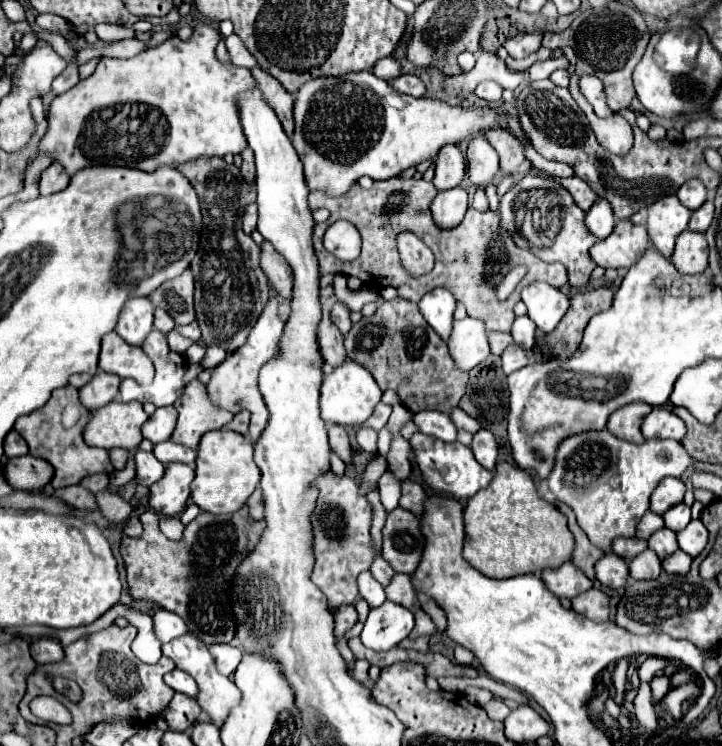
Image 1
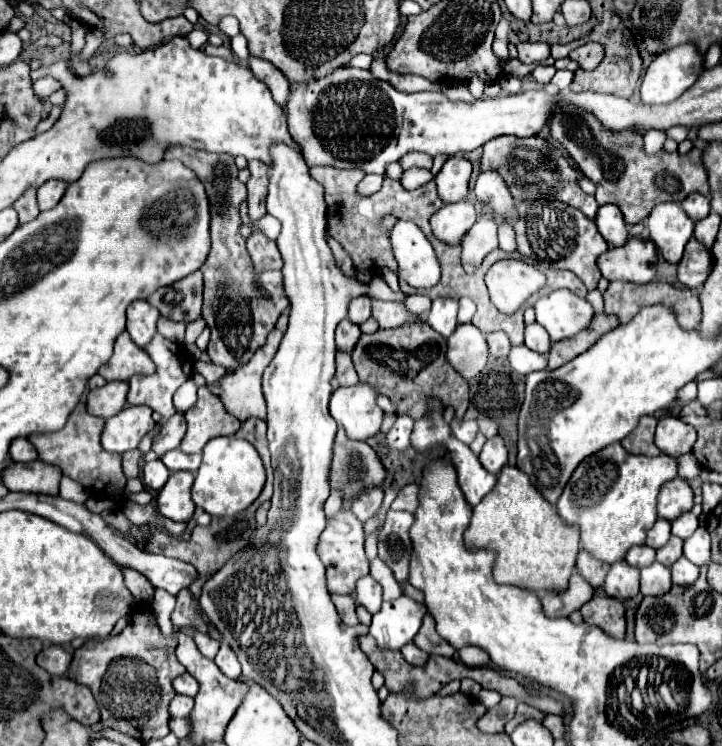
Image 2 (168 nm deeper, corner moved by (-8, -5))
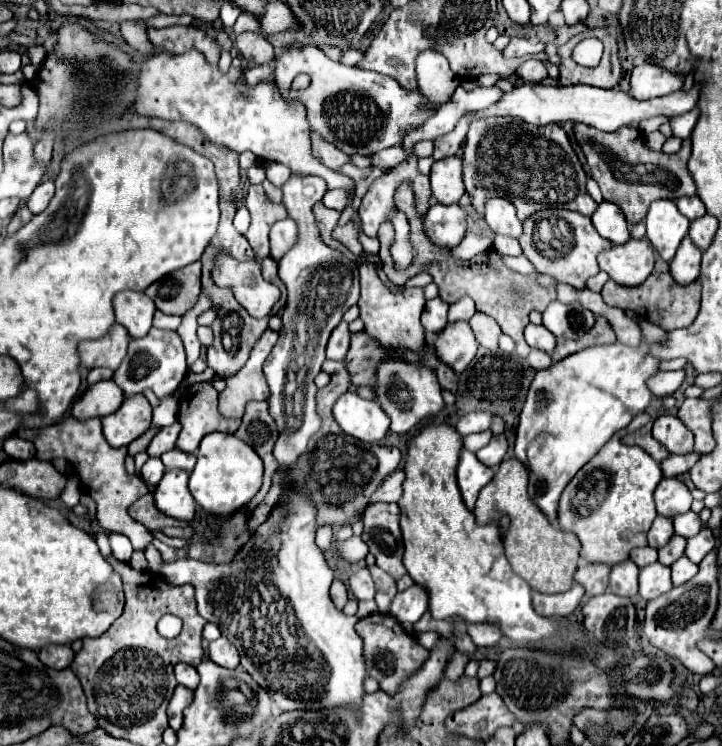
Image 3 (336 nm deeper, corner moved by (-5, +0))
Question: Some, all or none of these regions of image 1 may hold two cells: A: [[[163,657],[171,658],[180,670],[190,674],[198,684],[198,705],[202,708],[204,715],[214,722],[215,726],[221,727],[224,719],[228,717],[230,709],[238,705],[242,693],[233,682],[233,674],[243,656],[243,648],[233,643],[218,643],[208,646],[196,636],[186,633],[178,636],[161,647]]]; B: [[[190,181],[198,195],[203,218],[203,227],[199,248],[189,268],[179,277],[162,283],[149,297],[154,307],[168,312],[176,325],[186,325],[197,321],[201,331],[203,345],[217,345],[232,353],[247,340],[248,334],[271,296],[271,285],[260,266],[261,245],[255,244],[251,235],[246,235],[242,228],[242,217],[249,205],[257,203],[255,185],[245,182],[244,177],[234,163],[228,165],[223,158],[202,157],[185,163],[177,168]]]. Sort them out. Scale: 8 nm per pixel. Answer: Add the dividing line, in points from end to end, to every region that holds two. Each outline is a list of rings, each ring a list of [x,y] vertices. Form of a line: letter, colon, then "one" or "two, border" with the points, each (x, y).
A: two, border (209, 646), (209, 653), (217, 669), (223, 675), (231, 678)
B: two, border (189, 267), (194, 278), (194, 313), (196, 320)

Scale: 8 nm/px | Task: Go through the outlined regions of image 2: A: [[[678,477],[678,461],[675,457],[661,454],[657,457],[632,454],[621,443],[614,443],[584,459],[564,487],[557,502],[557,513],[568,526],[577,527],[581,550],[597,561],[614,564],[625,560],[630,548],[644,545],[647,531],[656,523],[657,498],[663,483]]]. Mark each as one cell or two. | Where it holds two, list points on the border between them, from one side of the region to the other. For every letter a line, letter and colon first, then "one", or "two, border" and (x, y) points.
A: one

